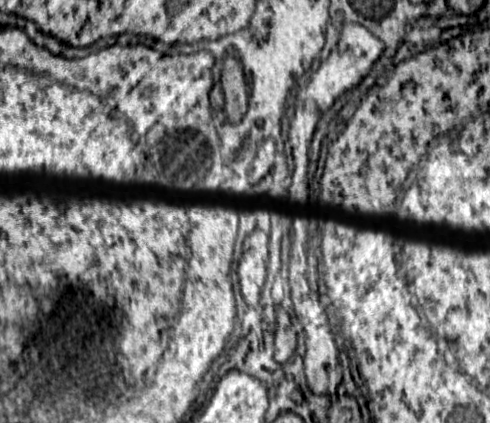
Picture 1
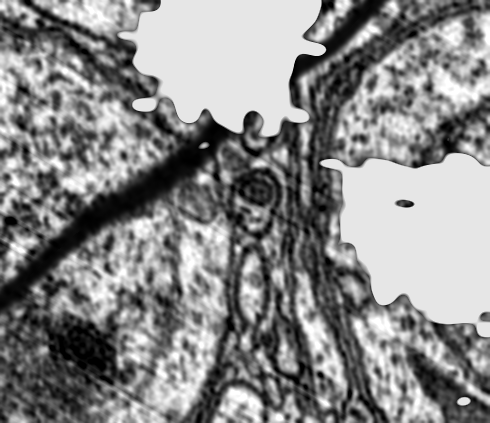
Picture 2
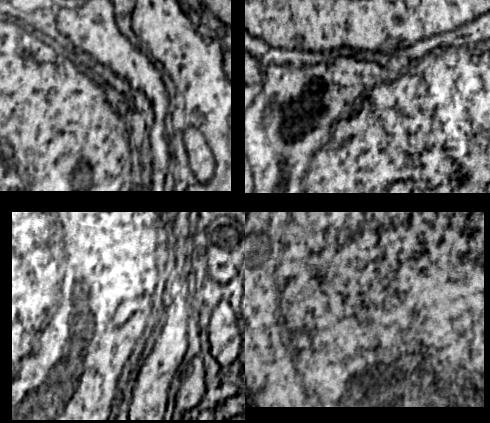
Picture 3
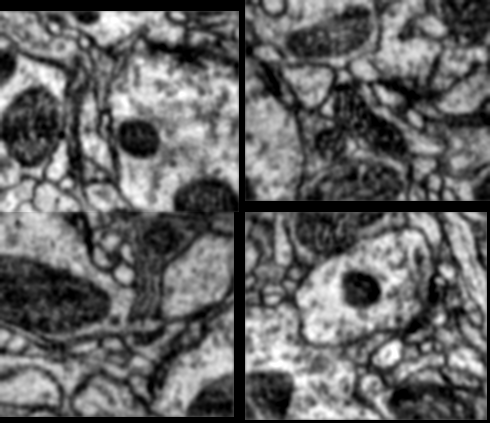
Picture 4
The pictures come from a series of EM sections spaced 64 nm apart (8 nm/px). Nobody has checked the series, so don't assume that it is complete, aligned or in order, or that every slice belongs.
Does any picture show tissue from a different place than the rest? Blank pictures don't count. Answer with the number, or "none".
4

